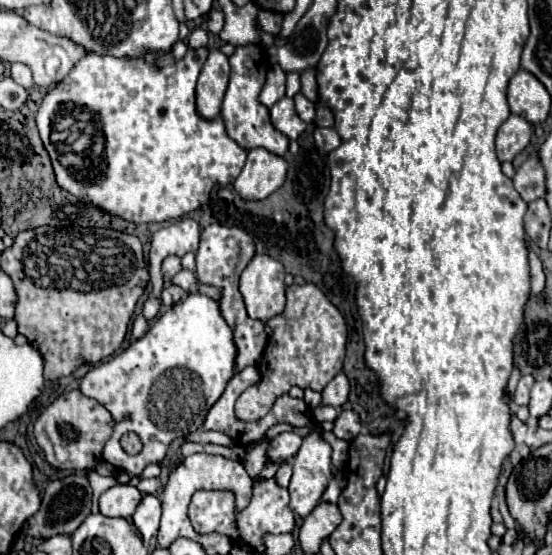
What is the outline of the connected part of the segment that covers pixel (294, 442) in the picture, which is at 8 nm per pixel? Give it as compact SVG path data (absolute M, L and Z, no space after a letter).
M282 432L276 438L270 440L268 448L268 458L272 462L288 462L290 458L296 456L298 448L302 446L302 438L294 432Z

